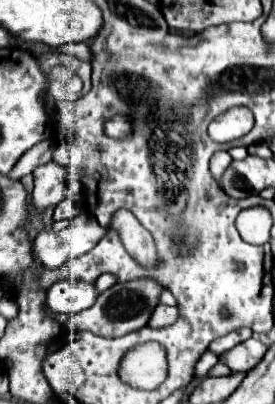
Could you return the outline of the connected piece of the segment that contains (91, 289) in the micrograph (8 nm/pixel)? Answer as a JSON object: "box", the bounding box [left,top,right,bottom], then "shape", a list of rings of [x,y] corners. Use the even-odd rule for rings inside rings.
{"box":[46,275,116,315],"shape":[[[100,275],[100,279],[94,283],[86,281],[72,281],[72,279],[62,279],[56,281],[48,289],[46,305],[52,313],[68,313],[76,315],[88,307],[92,307],[98,299],[98,291],[106,291],[116,283],[114,275]]]}

